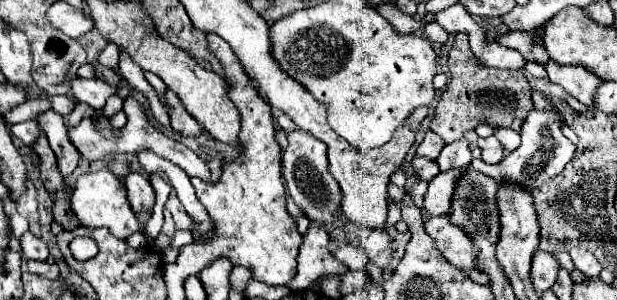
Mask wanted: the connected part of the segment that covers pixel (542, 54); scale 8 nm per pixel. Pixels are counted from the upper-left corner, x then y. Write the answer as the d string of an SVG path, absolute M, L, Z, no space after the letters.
M507 32L505 36L499 38L499 44L517 50L525 58L525 62L537 62L541 66L547 66L547 62L549 62L549 54L543 46L543 40L531 32L529 34Z

